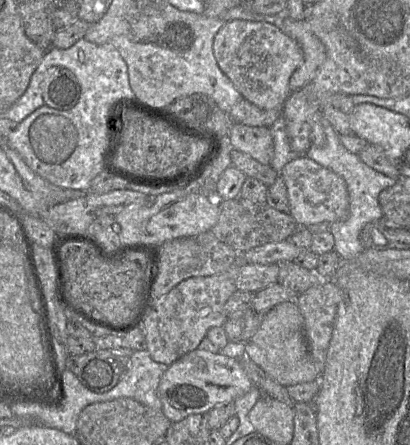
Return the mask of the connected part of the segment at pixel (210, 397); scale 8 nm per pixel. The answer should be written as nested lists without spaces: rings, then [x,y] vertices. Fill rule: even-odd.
[[[197,348],[169,366],[160,379],[158,397],[162,412],[173,423],[193,414],[209,412],[217,405],[234,402],[252,386],[238,359]]]

